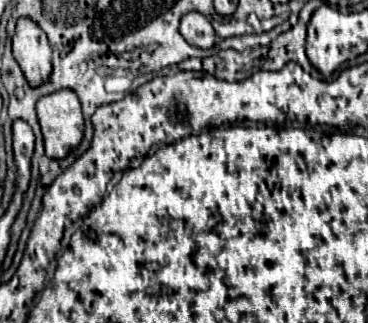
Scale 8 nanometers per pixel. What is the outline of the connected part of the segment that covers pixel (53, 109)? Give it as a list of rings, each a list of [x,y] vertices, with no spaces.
[[[62,88],[42,96],[36,104],[44,146],[48,158],[64,158],[82,142],[84,118],[78,96],[70,88]]]

